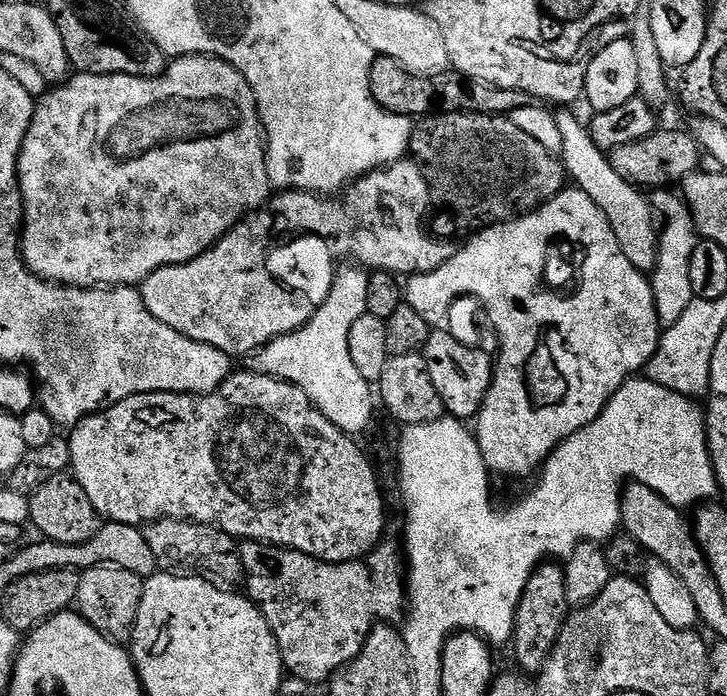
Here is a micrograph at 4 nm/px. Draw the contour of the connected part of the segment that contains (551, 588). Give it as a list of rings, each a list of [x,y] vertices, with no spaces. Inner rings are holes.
[[[545,562],[539,565],[530,582],[526,582],[522,590],[522,598],[518,602],[516,625],[510,641],[510,648],[516,651],[516,660],[521,664],[519,665],[521,669],[536,670],[548,661],[549,654],[554,650],[562,634],[562,626],[570,615],[566,598],[567,589],[564,569],[556,562]]]

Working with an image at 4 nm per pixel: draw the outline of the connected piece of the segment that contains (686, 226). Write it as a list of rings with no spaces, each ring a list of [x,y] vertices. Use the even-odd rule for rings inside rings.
[[[657,189],[651,195],[653,209],[661,214],[663,226],[660,230],[658,258],[651,273],[655,309],[663,329],[669,328],[682,318],[682,313],[695,300],[690,279],[690,259],[698,243],[698,230],[692,220],[692,213],[679,193],[671,189]]]

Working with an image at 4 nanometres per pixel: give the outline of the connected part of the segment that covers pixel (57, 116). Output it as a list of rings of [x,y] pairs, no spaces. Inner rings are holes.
[[[177,56],[169,63],[168,69],[164,71],[162,76],[155,76],[154,78],[99,76],[98,74],[90,74],[89,72],[73,75],[71,78],[65,79],[59,86],[53,87],[51,90],[45,92],[43,96],[39,97],[36,113],[34,113],[30,122],[30,130],[22,142],[22,150],[18,158],[18,178],[20,179],[20,189],[22,190],[22,202],[24,203],[24,222],[22,225],[22,251],[24,253],[24,260],[28,263],[30,271],[36,276],[40,276],[44,280],[51,280],[53,284],[66,284],[69,288],[139,286],[143,284],[146,278],[150,278],[150,274],[154,274],[154,270],[165,268],[166,266],[185,264],[202,254],[206,254],[206,250],[213,248],[245,216],[248,216],[251,212],[257,212],[259,208],[264,207],[268,203],[274,189],[270,182],[270,174],[266,170],[267,153],[264,127],[260,124],[258,106],[254,98],[254,90],[250,90],[250,82],[246,82],[246,78],[242,78],[242,74],[238,74],[238,70],[234,70],[234,66],[230,66],[225,60],[219,60],[216,56]]]

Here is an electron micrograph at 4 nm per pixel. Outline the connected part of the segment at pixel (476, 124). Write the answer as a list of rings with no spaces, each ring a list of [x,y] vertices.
[[[441,112],[421,119],[412,134],[410,156],[424,169],[433,197],[441,200],[456,215],[462,227],[471,230],[488,228],[491,224],[505,224],[525,212],[535,212],[566,187],[563,159],[516,126],[508,114]]]

